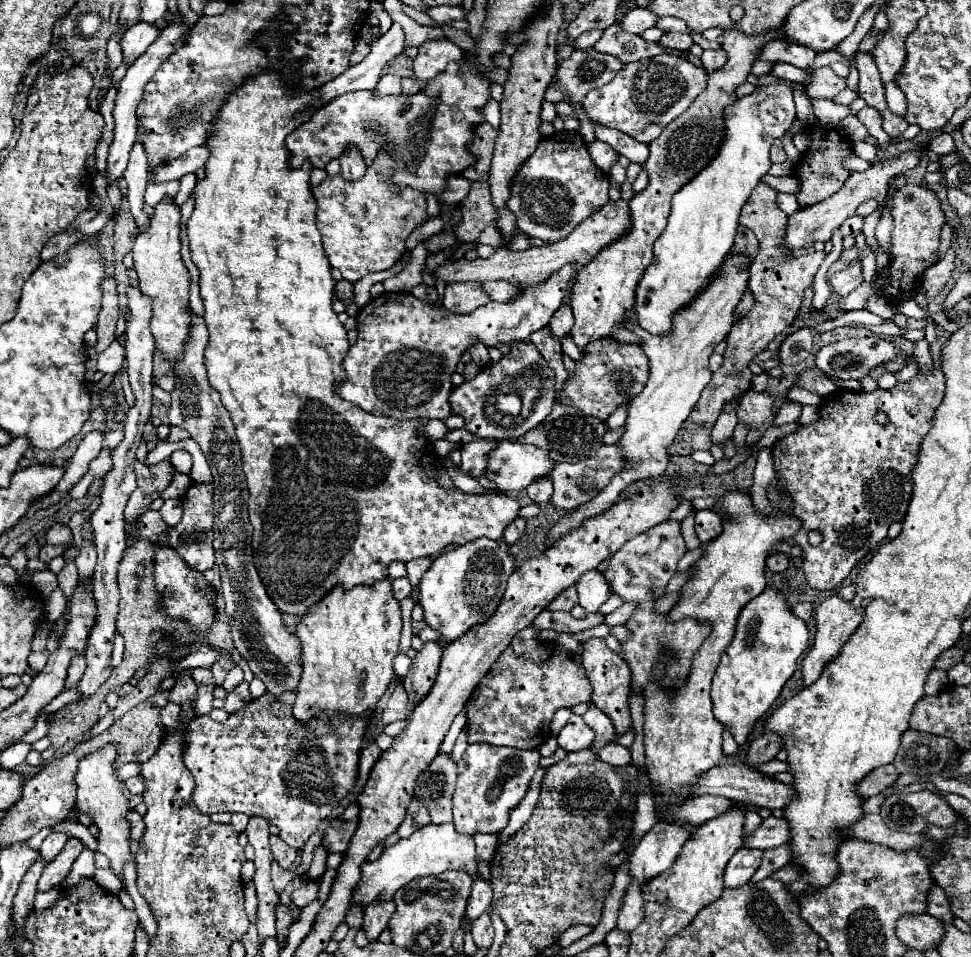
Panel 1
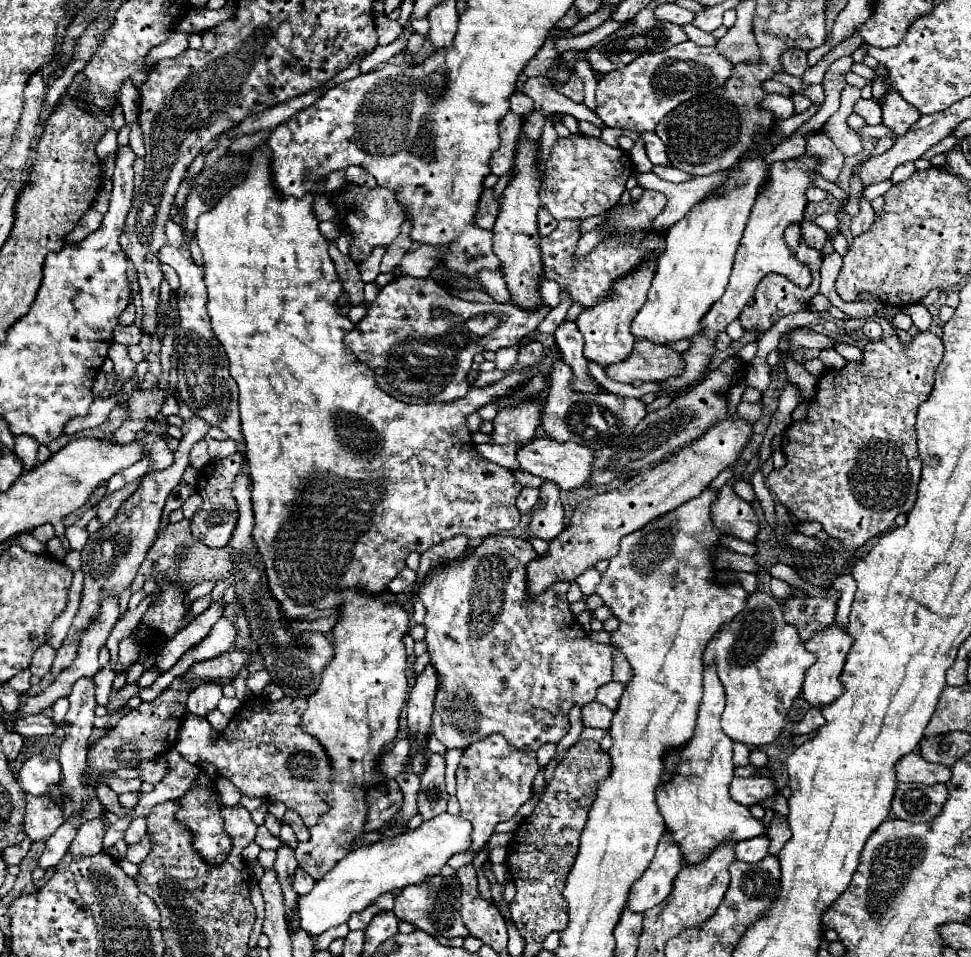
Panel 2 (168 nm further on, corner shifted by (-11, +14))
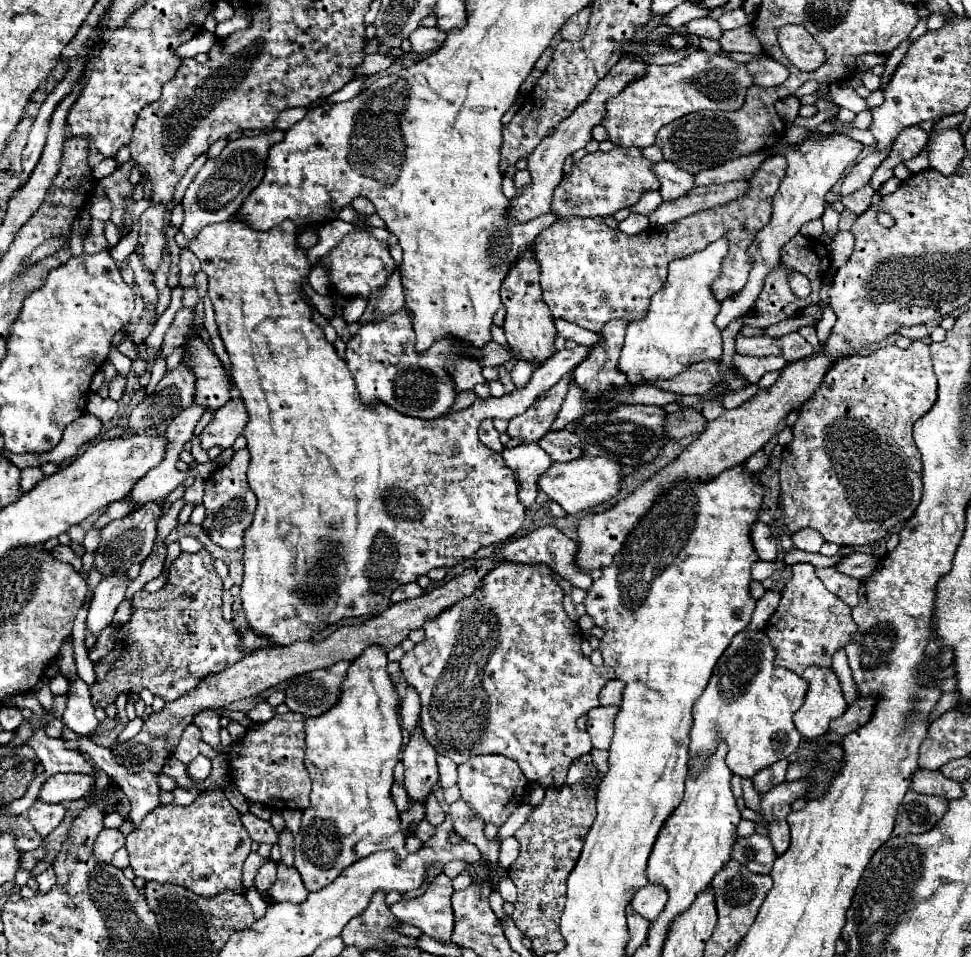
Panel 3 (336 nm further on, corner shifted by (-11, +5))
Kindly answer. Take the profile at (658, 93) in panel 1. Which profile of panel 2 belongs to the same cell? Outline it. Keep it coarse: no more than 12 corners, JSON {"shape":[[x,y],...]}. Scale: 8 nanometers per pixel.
{"shape":[[692,41],[598,81],[606,127],[654,131],[732,67]]}

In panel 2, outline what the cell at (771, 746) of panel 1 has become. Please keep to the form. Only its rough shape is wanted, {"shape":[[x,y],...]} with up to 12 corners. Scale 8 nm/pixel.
{"shape":[[810,709],[796,733],[812,733],[826,723],[820,709]]}

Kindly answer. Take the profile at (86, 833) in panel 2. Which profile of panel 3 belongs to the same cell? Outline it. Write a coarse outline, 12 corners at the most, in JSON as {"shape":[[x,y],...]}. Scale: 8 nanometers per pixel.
{"shape":[[104,828],[94,842],[94,856],[110,862],[124,846],[120,830]]}

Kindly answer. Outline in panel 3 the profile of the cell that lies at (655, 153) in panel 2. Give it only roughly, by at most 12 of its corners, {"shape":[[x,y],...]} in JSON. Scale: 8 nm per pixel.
{"shape":[[672,162],[652,164],[664,200],[694,188],[694,176]]}

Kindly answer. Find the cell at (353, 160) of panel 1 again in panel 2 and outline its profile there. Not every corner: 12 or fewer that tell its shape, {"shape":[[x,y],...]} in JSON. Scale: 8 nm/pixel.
{"shape":[[346,169],[346,181],[362,187],[376,187],[376,179],[364,169]]}

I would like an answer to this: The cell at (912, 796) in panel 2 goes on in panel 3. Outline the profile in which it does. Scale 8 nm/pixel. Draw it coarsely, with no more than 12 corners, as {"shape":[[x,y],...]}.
{"shape":[[908,790],[894,834],[928,832],[944,816],[946,798]]}

